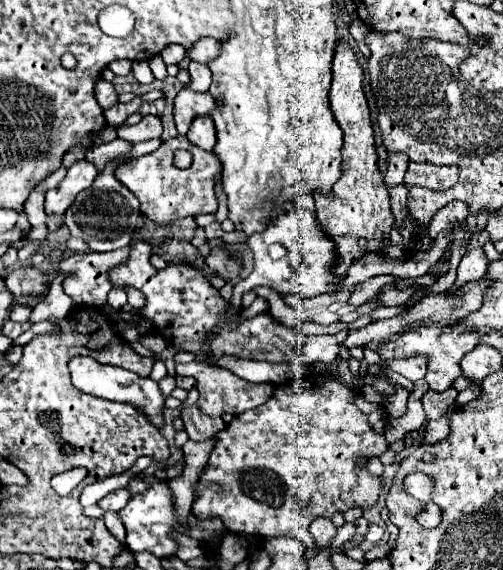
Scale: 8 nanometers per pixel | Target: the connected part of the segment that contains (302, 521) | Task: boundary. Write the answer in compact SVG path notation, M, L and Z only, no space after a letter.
M332 375L316 377L304 385L304 377L274 387L264 407L236 415L218 435L216 445L194 487L192 511L198 519L222 519L230 533L250 533L260 537L294 537L308 549L314 549L310 523L316 517L332 517L352 507L370 509L378 505L384 493L380 475L372 475L368 467L360 467L358 459L372 459L388 449L384 435L376 433L368 417L354 403L356 393L344 387Z

